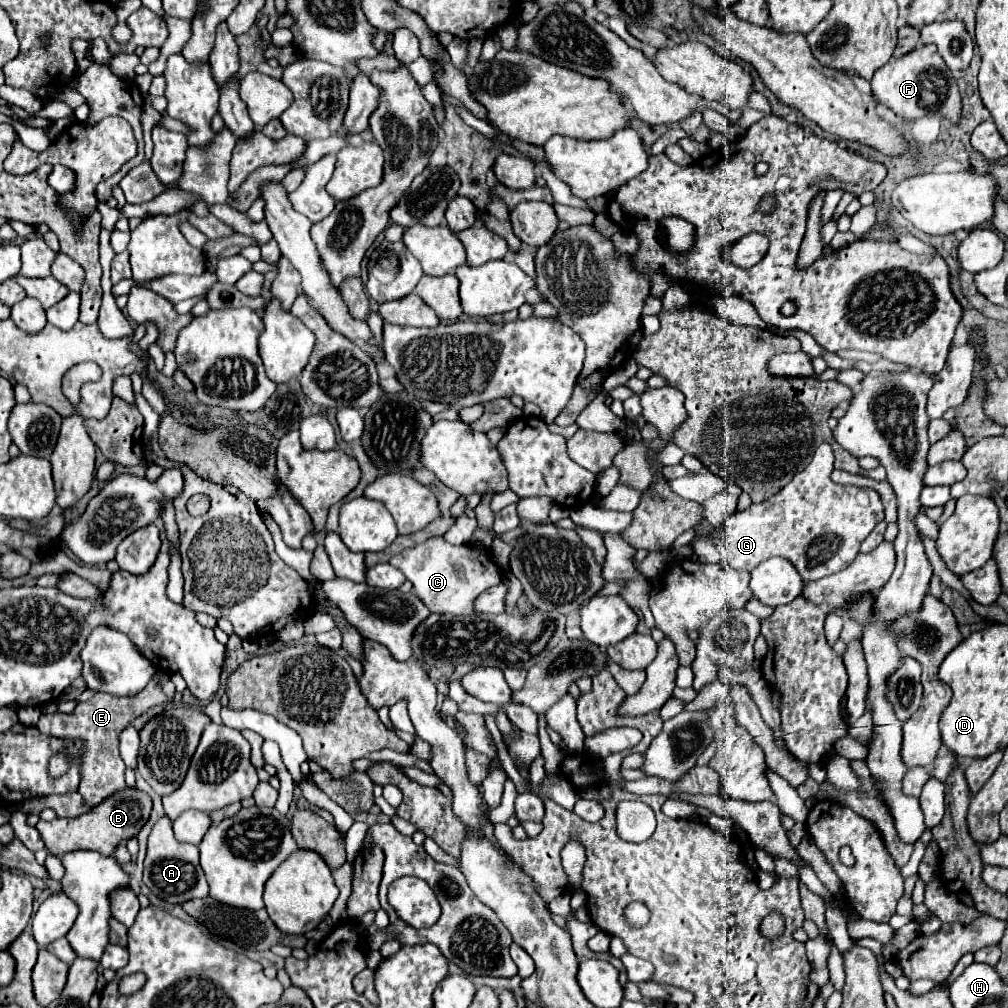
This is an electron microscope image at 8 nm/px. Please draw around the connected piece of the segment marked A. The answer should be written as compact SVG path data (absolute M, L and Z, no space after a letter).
M166 815L156 821L148 837L148 853L144 859L144 883L152 889L152 893L156 893L160 899L172 905L182 905L190 899L208 895L208 883L198 863L198 847L176 841L172 833L172 821Z

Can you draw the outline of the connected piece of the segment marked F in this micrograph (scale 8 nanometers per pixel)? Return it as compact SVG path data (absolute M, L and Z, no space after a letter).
M922 45L920 49L914 49L914 53L908 53L880 67L874 73L870 87L876 101L892 109L902 119L920 119L928 113L938 113L942 119L948 119L952 125L960 121L962 95L950 69L944 65L944 59L938 55L936 45Z

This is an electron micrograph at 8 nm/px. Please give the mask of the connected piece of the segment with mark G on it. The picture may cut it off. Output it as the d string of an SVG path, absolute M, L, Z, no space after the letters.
M828 443L820 445L812 463L798 473L780 493L764 503L750 505L744 513L736 511L722 529L712 529L710 535L722 555L722 561L738 571L752 571L764 559L788 559L804 579L818 581L846 569L860 551L860 543L884 519L884 505L874 489L852 485L836 485L830 479L834 455Z

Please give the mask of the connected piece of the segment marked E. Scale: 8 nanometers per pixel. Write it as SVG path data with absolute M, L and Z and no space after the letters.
M150 681L150 685L140 691L136 697L108 697L106 693L96 693L84 703L78 703L76 709L70 715L64 713L44 713L40 715L40 721L36 727L44 735L54 735L54 737L66 737L66 733L84 733L86 739L86 757L82 763L82 779L78 785L78 793L84 797L84 801L94 807L102 803L106 797L114 795L116 791L122 791L126 787L124 783L124 771L126 765L120 759L118 751L118 737L120 733L132 725L136 717L152 709L154 705L164 705L170 703L172 699L162 693L162 689Z

